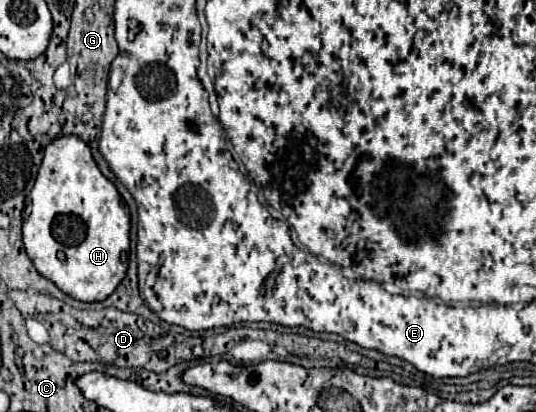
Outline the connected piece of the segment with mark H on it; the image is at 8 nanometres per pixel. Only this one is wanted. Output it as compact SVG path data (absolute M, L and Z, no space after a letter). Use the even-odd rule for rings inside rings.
M76 135L56 137L44 153L34 189L28 195L28 205L24 209L22 241L28 257L32 259L36 271L50 279L56 287L78 301L104 301L126 277L128 265L120 259L122 251L130 247L130 209L120 197L114 183L110 183L92 159L90 147ZM58 251L66 253L66 261L58 259Z

